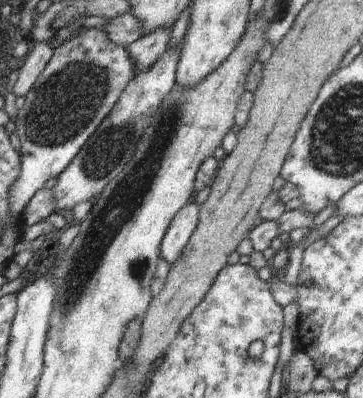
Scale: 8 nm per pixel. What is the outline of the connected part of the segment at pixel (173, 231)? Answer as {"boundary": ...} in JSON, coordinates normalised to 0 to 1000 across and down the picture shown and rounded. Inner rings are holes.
{"boundary":[[[540,513],[507,518],[474,550],[438,623],[441,646],[468,668],[499,646],[529,585],[540,578],[540,563],[545,563],[545,518]]]}

